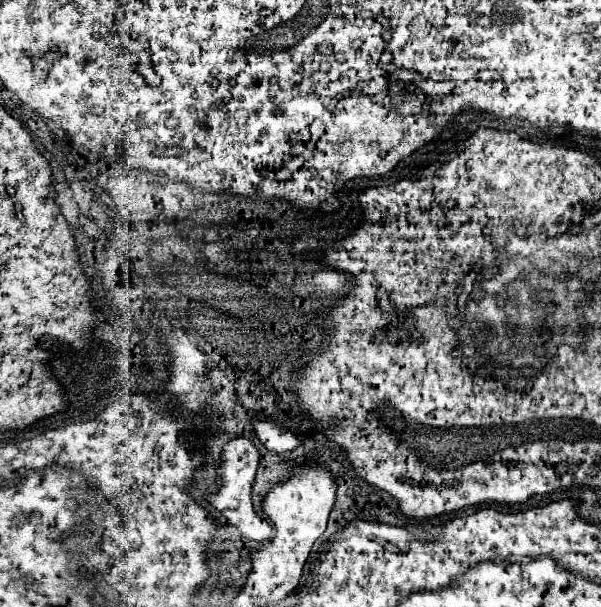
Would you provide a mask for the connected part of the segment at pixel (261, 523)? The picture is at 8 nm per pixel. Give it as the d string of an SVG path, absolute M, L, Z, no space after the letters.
M237 437L233 441L229 441L225 447L223 447L223 463L219 465L221 469L221 477L223 477L223 483L219 487L219 491L209 497L209 503L219 509L237 529L243 537L251 539L251 541L269 541L271 539L271 525L267 519L259 517L255 511L253 511L253 505L251 505L251 483L253 483L253 477L255 477L255 471L257 471L257 463L259 463L259 451L257 447L243 439L243 437Z

